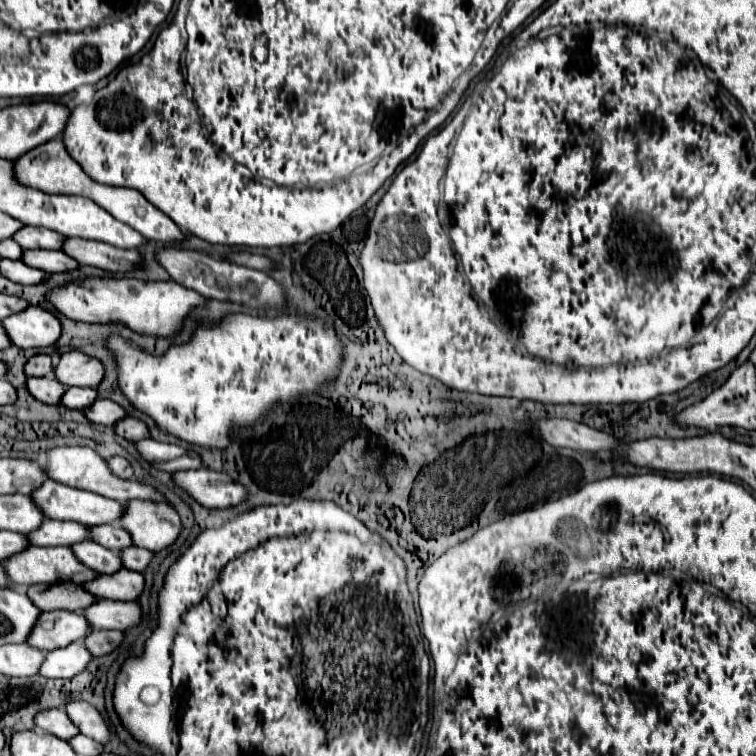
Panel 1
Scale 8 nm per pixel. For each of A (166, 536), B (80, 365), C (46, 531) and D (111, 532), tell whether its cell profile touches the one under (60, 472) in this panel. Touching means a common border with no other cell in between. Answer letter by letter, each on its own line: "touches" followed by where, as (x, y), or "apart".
A: touches (146, 499)
B: apart
C: apart
D: apart

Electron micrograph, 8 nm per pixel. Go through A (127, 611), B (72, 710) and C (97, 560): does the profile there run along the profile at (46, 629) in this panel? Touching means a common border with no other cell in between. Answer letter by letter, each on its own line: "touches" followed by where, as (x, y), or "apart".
A: touches (86, 620)
B: apart
C: apart

